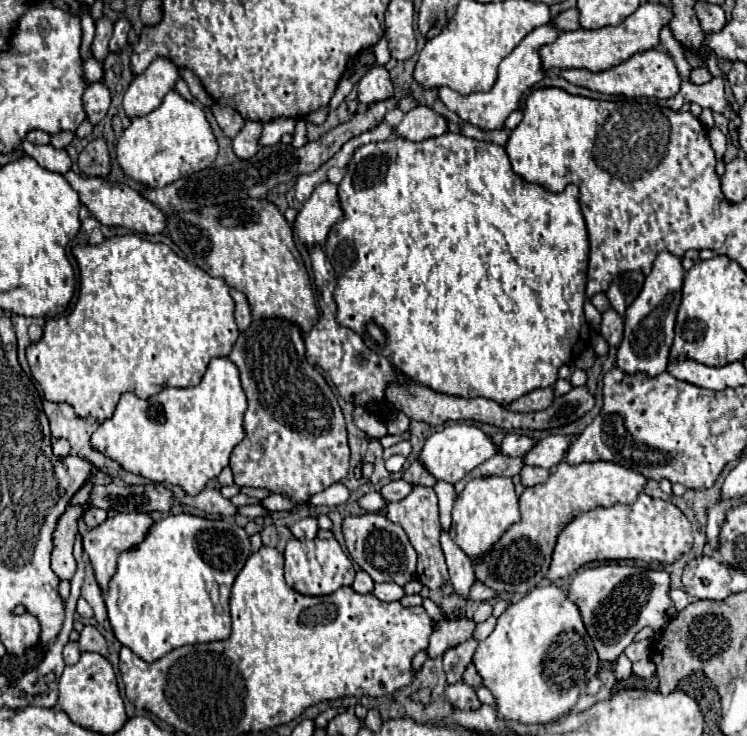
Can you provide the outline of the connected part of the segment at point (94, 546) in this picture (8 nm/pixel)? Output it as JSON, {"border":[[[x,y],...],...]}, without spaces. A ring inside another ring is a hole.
{"border":[[[118,513],[114,517],[108,517],[102,525],[90,529],[84,533],[84,551],[90,557],[90,565],[94,569],[94,577],[102,589],[102,593],[106,595],[108,591],[108,581],[112,577],[112,573],[116,571],[116,559],[120,553],[130,551],[132,547],[136,547],[144,535],[150,531],[150,527],[154,525],[152,517],[148,513]]]}

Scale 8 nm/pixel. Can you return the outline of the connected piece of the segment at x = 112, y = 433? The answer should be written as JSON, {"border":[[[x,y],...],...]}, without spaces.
{"border":[[[216,357],[210,361],[208,371],[198,387],[188,387],[188,389],[166,387],[150,399],[140,399],[134,393],[124,393],[112,419],[104,421],[92,433],[90,447],[116,461],[124,471],[142,475],[154,483],[178,485],[188,495],[198,495],[206,487],[206,483],[218,477],[218,473],[228,465],[234,445],[244,439],[242,421],[246,407],[248,403],[240,385],[240,375],[236,365],[226,357]]]}

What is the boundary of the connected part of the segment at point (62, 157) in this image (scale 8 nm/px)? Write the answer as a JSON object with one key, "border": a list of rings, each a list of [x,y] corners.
{"border":[[[24,143],[24,151],[26,155],[30,155],[32,159],[38,161],[38,165],[42,165],[48,171],[56,171],[56,173],[66,173],[70,169],[70,157],[64,149],[54,149],[52,145],[32,145],[32,143]]]}

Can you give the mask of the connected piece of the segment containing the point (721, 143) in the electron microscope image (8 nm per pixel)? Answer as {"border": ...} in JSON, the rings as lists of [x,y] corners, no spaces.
{"border":[[[712,127],[708,131],[708,137],[710,137],[710,145],[712,145],[714,153],[716,153],[716,159],[722,159],[724,151],[726,151],[726,135],[718,127]]]}

